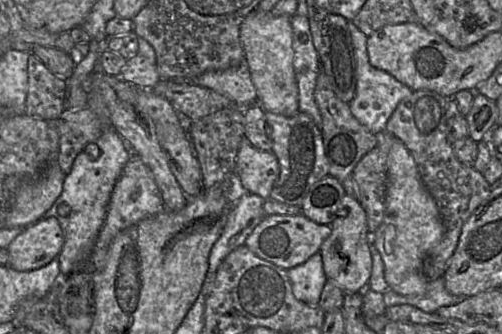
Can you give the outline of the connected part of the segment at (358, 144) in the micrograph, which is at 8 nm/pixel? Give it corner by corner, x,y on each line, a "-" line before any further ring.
322,69
317,77
314,97
322,118
321,133
329,162
329,175
338,179
346,194
358,198
358,188
353,179
353,170
361,158
377,146
377,136
354,117
349,103
345,103
337,97
328,76

